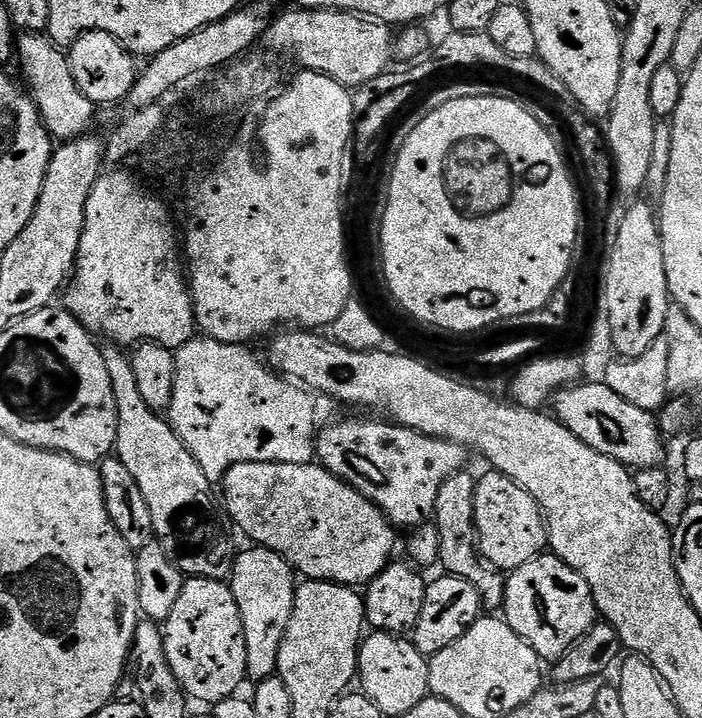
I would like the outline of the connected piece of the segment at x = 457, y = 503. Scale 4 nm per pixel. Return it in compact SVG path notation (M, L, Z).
M450 479L440 488L440 502L434 517L440 530L440 560L451 575L466 578L480 588L485 609L496 610L503 605L506 580L493 564L488 563L478 547L478 533L469 512L474 504L473 485L460 484L456 488L456 483L455 479Z

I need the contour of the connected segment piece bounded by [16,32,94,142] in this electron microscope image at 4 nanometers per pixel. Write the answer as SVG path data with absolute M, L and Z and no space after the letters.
M38 32L23 33L17 39L16 50L24 76L28 79L30 95L36 101L49 134L60 142L85 135L91 129L88 127L92 124L94 106L90 98L86 98L82 90L78 90L78 82L74 82L67 51L61 45L53 44L47 35Z

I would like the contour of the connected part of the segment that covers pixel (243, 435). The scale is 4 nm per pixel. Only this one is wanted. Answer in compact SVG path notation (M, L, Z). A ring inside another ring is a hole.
M194 338L174 352L176 392L166 416L186 450L190 450L198 466L202 466L206 478L213 482L223 481L234 465L246 462L313 463L318 433L322 426L329 423L328 415L334 407L332 397L297 386L291 379L273 371L267 363L264 365L250 349L243 344L223 344L211 338Z

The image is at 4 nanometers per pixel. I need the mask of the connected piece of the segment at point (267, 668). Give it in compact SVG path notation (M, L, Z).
M248 546L245 552L243 549L237 555L232 565L230 587L234 598L238 602L244 622L244 633L246 634L246 644L248 646L247 679L252 680L252 682L259 682L265 680L268 676L277 675L280 650L284 646L284 639L296 609L296 597L298 595L298 573L296 569L289 564L286 558L282 558L277 552L272 552L269 548Z

